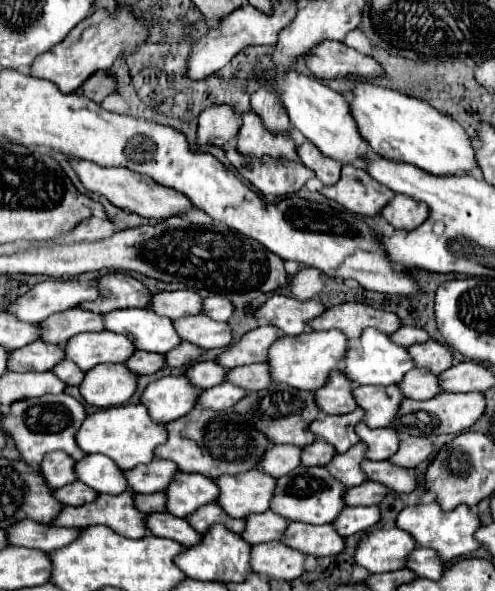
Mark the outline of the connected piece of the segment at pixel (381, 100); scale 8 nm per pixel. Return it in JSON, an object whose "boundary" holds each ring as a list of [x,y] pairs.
{"boundary":[[[356,82],[348,94],[348,104],[360,136],[376,154],[384,158],[408,162],[438,176],[466,174],[476,166],[470,136],[458,122],[440,114],[428,102],[378,84]]]}

